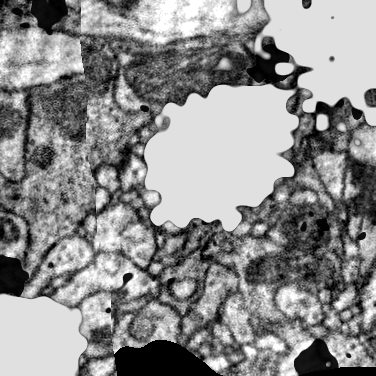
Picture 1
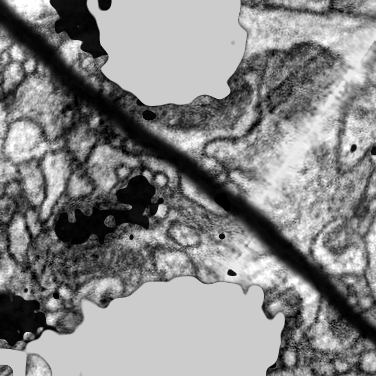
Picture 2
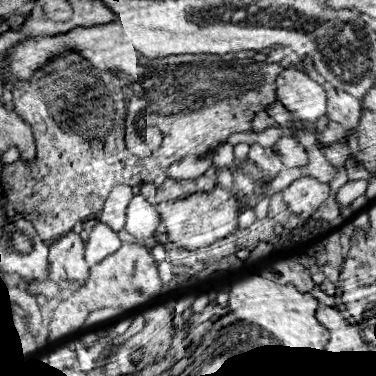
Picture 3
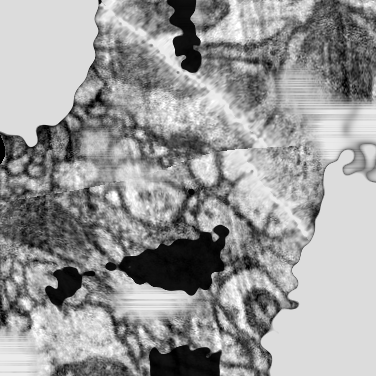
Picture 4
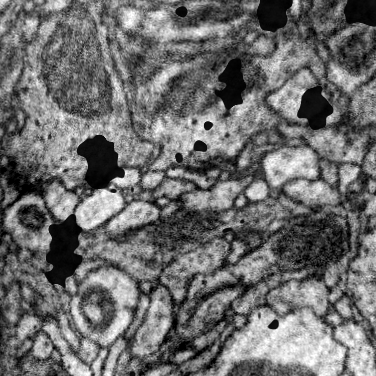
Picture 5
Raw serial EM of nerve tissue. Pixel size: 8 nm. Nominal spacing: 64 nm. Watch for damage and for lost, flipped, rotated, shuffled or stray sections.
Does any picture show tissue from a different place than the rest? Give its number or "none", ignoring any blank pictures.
none

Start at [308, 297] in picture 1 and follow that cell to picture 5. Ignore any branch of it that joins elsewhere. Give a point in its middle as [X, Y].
[312, 294]

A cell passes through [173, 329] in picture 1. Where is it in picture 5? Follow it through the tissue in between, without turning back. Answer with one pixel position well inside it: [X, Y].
[149, 339]

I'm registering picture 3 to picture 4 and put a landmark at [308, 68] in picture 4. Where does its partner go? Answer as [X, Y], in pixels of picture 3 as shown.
[101, 99]

